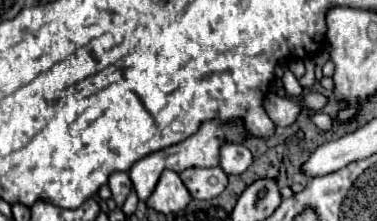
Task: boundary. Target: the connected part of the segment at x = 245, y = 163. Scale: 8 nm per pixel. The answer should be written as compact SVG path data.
M228 143L220 151L220 167L228 175L244 173L250 167L252 159L254 159L252 153L244 145L240 145L240 143Z

